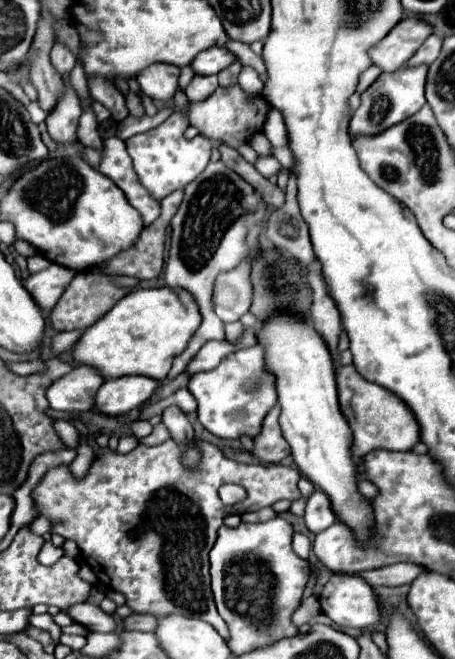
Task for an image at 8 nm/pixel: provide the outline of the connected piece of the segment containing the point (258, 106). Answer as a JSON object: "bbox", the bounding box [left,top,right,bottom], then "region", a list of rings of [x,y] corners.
{"bbox":[190,84,270,148],"region":[[[238,84],[230,86],[230,88],[218,88],[210,98],[206,98],[204,102],[198,104],[190,104],[190,124],[194,128],[200,130],[202,136],[210,138],[210,140],[218,140],[224,142],[232,148],[238,148],[242,144],[250,144],[252,138],[256,134],[262,132],[262,126],[268,118],[270,112],[270,104],[262,94],[248,94],[244,92]]]}

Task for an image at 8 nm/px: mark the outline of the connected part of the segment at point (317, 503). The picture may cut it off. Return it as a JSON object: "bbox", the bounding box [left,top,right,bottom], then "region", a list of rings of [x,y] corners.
{"bbox":[304,490,336,534],"region":[[[316,490],[316,494],[312,494],[308,498],[304,522],[306,522],[306,528],[314,534],[326,530],[328,526],[332,526],[336,522],[332,502],[326,498],[326,494],[320,494],[320,490]]]}

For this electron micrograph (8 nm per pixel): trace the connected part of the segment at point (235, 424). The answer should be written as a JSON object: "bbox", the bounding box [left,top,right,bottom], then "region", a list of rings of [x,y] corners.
{"bbox":[188,344,278,440],"region":[[[258,344],[228,354],[228,358],[224,358],[214,370],[194,374],[188,382],[188,390],[198,400],[198,418],[202,426],[214,436],[228,440],[242,434],[254,438],[260,432],[264,416],[278,398],[274,378],[264,372],[264,350]]]}

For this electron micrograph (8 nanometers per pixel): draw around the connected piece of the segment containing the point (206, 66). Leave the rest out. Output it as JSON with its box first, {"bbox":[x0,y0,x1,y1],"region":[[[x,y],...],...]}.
{"bbox":[190,48,234,76],"region":[[[208,48],[192,60],[190,68],[194,70],[194,74],[208,76],[208,74],[218,74],[232,62],[234,62],[234,54],[228,52],[226,48]]]}

